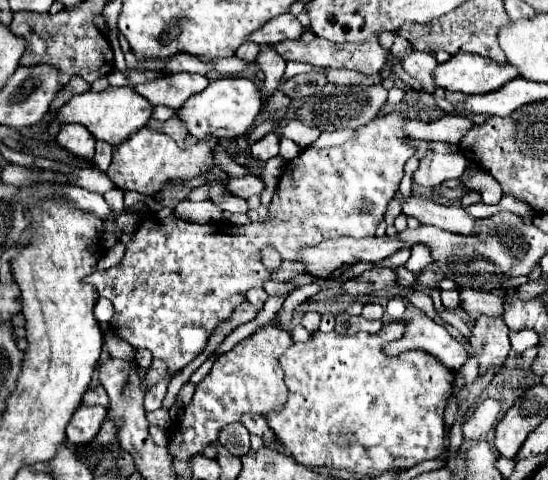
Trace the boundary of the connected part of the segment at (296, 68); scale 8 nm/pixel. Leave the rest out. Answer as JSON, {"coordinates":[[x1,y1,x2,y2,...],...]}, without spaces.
{"coordinates":[[292,61,292,63,286,65,286,73,284,73,283,79,287,81,290,77,300,75,300,73,312,73,312,71,324,71,324,69,312,67,312,65,308,65,308,63,294,63,294,61]]}

